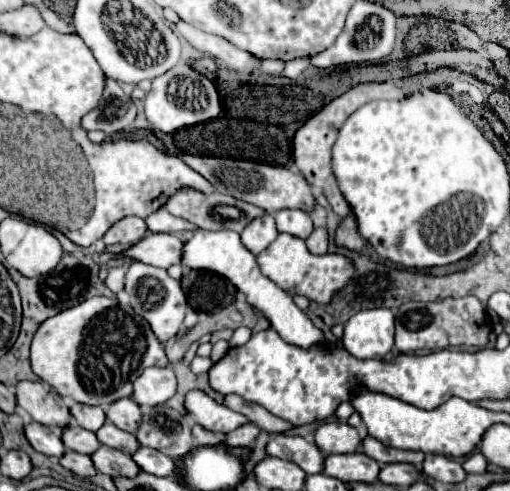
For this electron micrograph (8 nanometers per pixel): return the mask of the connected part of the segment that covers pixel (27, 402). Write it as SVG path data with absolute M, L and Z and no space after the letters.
M40 381L18 383L16 401L24 411L30 413L34 421L42 425L64 427L70 421L70 411L68 411L68 405L62 401L62 397Z

